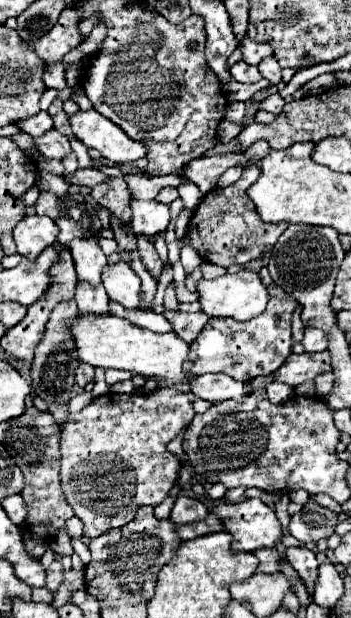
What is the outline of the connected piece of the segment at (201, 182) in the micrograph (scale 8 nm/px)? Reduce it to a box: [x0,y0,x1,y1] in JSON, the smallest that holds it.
[182,153,248,195]

